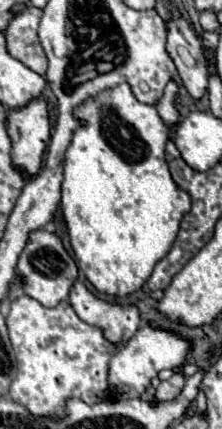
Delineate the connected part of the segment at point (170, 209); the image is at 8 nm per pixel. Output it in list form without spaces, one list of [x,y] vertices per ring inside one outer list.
[[[128,83],[104,89],[96,97],[90,97],[74,109],[74,117],[80,125],[66,149],[60,201],[70,245],[78,267],[82,267],[86,279],[98,291],[124,297],[140,289],[152,275],[156,263],[170,253],[180,221],[190,211],[190,195],[174,183],[166,163],[164,149],[170,133],[168,127],[162,123],[154,105],[140,103],[134,97]]]

